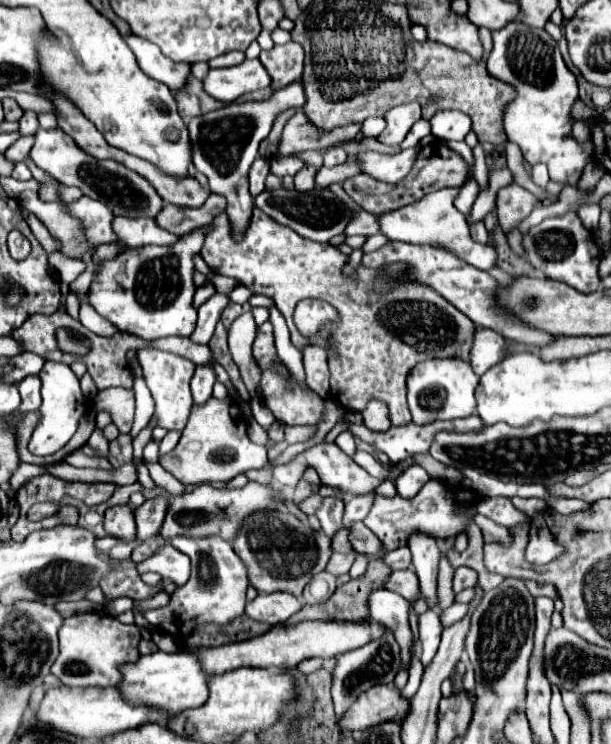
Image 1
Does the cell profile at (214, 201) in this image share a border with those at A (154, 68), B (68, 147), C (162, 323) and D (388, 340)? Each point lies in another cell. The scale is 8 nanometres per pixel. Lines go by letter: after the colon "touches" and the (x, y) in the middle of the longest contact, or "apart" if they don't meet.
A: apart
B: touches (159, 211)
C: touches (192, 231)
D: touches (214, 216)

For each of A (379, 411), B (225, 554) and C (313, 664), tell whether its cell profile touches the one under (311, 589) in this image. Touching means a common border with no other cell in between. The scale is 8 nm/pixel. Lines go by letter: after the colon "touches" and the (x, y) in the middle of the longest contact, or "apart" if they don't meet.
A: apart
B: apart
C: apart

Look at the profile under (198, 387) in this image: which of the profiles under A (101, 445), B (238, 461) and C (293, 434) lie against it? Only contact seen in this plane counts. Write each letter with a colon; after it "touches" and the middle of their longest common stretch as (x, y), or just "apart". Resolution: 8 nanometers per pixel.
A: apart
B: touches (204, 404)
C: apart

